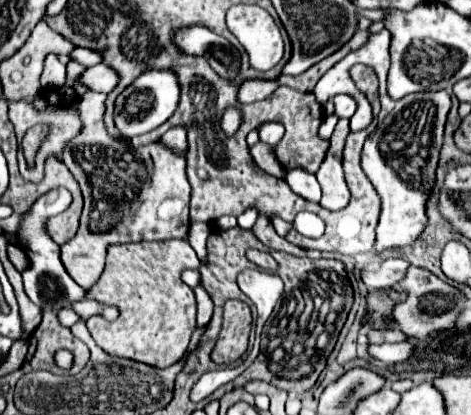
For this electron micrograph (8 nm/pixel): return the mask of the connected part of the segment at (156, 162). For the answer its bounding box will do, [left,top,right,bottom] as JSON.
[60,93,190,289]

